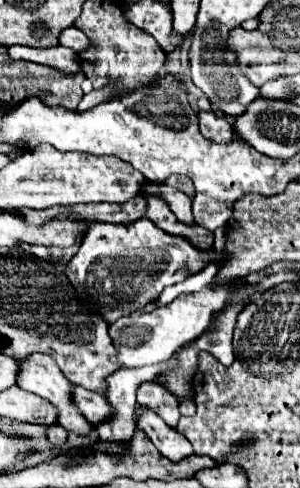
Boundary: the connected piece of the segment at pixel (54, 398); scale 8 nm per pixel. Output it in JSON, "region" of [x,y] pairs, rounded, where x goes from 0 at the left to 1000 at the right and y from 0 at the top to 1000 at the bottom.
{"region":[[[100,725],[87,734],[67,734],[60,746],[67,758],[53,766],[53,787],[87,803],[107,803],[187,828],[187,836],[200,840],[200,873],[253,889],[300,885],[293,861],[280,861],[280,852],[253,844],[240,828],[240,787],[213,775],[173,730]]]}

